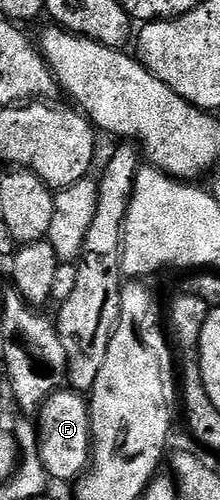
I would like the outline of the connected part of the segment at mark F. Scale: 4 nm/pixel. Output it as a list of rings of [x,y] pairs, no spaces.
[[[71,387],[57,389],[56,393],[40,408],[38,440],[45,474],[53,482],[79,481],[92,464],[92,410],[89,398],[83,393],[77,393]]]

